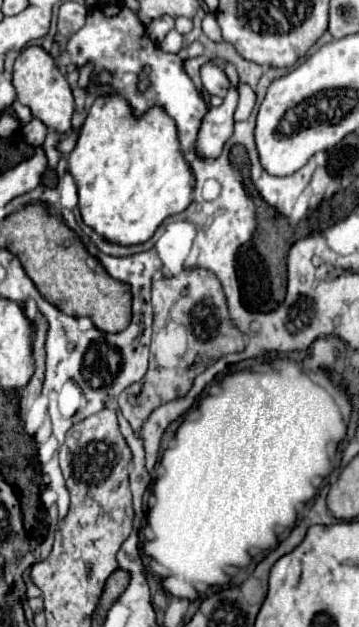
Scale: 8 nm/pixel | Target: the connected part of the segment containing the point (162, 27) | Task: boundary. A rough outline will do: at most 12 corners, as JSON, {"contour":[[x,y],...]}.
{"contour":[[171,16],[157,18],[147,26],[147,36],[155,44],[173,30]]}

